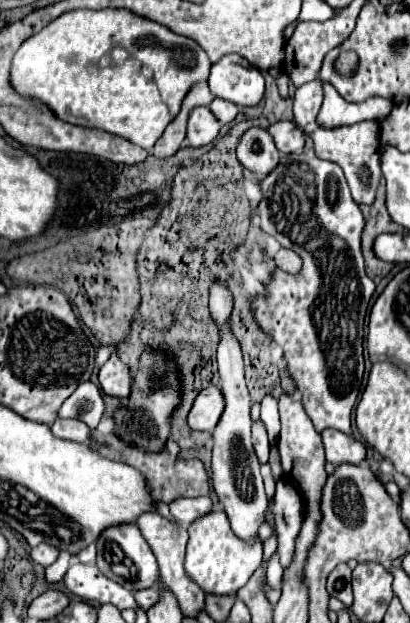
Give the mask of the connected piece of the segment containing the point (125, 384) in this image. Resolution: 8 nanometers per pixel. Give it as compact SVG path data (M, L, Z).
M111 353L109 361L99 369L99 383L107 395L127 399L131 395L133 379L127 365L123 365L121 359L115 353Z

